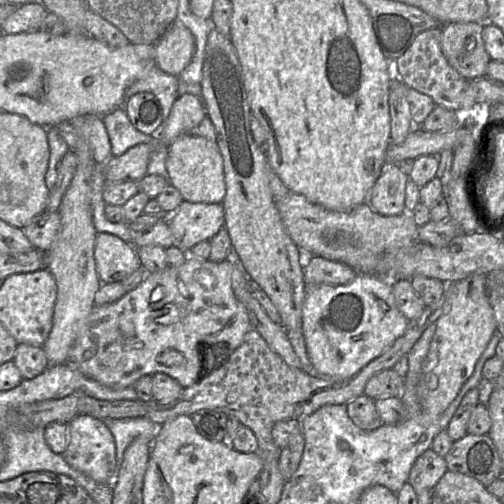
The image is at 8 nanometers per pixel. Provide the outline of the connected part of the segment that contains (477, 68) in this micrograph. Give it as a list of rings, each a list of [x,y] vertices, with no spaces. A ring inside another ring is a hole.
[[[449,23],[442,31],[441,50],[448,63],[463,77],[485,77],[491,60],[482,31],[484,23]]]

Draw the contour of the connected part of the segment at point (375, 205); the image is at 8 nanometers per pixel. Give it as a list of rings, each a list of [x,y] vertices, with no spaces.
[[[384,164],[384,169],[372,187],[367,204],[378,214],[383,216],[399,215],[405,211],[405,189],[409,175],[403,173],[397,165]]]

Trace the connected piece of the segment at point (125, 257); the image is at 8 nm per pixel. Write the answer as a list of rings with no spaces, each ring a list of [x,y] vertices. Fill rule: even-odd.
[[[97,233],[94,257],[97,274],[104,284],[123,282],[141,267],[136,248],[109,233]]]

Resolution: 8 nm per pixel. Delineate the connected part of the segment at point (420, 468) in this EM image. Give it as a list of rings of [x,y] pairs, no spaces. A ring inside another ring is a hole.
[[[430,448],[414,463],[410,471],[408,482],[416,494],[423,490],[433,490],[447,470],[445,458],[440,457]]]

